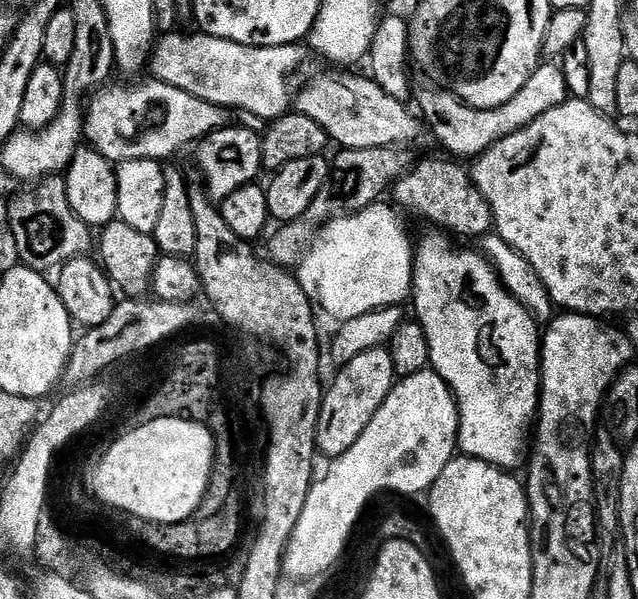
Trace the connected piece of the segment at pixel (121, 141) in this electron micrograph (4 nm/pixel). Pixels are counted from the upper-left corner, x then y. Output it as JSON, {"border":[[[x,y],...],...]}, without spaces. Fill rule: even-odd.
{"border":[[[149,78],[146,84],[133,84],[130,88],[105,88],[91,100],[83,112],[83,136],[111,162],[165,162],[180,148],[200,142],[230,123],[230,113],[226,109],[203,102],[203,98],[195,98],[156,78]]]}

